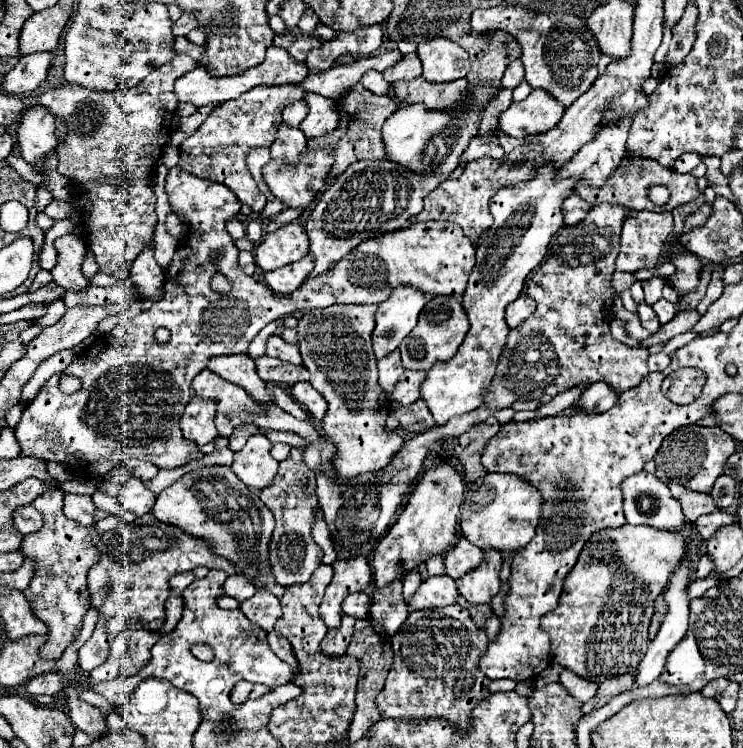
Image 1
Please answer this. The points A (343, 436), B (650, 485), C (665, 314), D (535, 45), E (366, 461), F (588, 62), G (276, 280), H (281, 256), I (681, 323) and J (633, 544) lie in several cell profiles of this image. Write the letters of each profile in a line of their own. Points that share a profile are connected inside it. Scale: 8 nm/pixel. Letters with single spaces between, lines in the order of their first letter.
A E
B
C
D F
G
H
I
J

